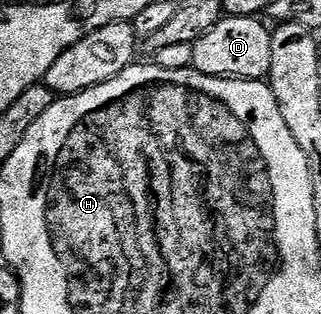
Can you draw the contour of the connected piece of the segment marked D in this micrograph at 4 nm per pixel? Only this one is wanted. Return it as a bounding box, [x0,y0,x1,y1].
[191,16,272,81]

